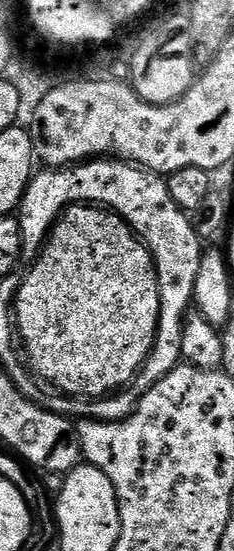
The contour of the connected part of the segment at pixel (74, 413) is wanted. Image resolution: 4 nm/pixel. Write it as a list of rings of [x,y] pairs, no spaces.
[[[92,159],[70,167],[47,167],[42,171],[44,173],[39,171],[32,176],[17,208],[24,262],[34,263],[39,258],[39,253],[47,242],[47,234],[69,206],[90,203],[110,209],[121,219],[125,219],[125,223],[129,223],[131,230],[145,243],[155,264],[161,307],[155,342],[143,368],[124,389],[106,397],[84,399],[51,391],[48,392],[47,401],[45,400],[46,409],[68,419],[120,421],[133,415],[139,400],[150,389],[157,387],[157,383],[161,383],[161,379],[165,379],[165,375],[169,375],[169,371],[173,371],[183,361],[183,324],[193,309],[197,271],[201,271],[205,241],[199,237],[196,222],[189,213],[174,202],[167,186],[168,178],[151,169],[145,169],[142,165],[122,159]]]

